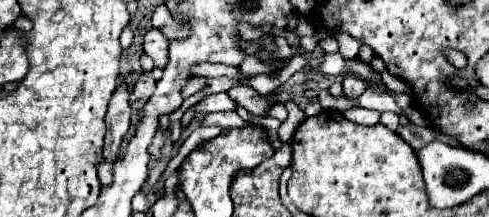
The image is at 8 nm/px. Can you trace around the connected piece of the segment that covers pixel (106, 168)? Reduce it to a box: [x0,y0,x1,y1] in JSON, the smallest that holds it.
[97,86,131,186]

